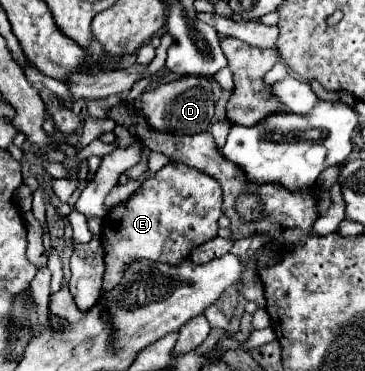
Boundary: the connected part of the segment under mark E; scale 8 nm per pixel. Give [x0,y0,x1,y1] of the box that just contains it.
[103,162,221,292]

